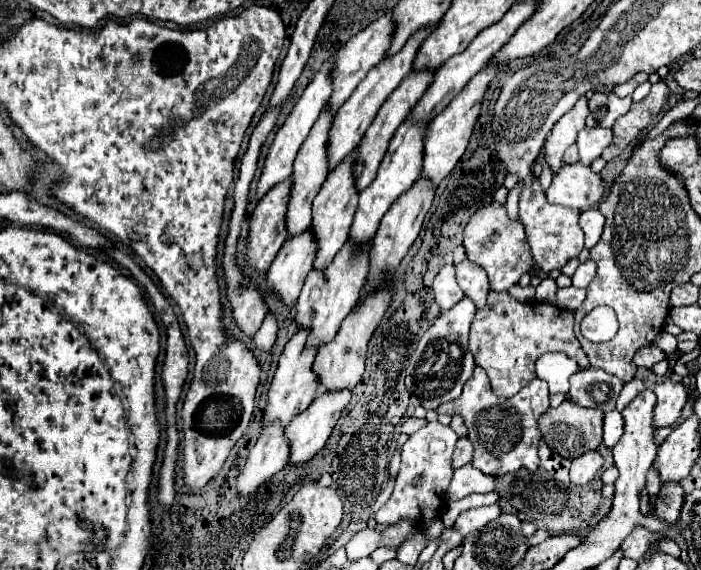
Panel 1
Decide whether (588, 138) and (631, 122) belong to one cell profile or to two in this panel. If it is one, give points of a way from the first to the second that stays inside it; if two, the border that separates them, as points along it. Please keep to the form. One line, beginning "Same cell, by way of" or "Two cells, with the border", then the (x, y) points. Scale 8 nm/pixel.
Two cells, with the border (602, 156), (604, 149), (606, 149), (608, 145), (612, 144), (612, 128)

